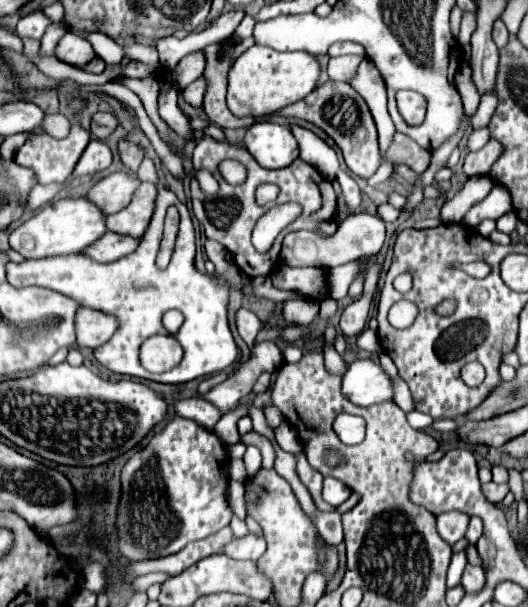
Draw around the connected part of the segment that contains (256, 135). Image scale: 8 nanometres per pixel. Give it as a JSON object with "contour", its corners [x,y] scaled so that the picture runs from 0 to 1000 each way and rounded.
{"contour":[[[492,199],[462,222],[466,245],[504,278],[545,275],[564,259],[564,236],[542,206]]]}

